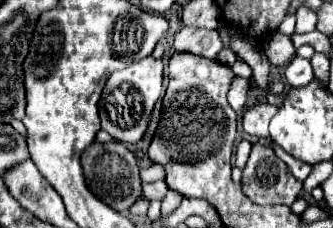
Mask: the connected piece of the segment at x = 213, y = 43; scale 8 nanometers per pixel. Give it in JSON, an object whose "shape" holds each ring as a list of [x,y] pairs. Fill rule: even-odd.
{"shape":[[[184,27],[174,37],[174,49],[194,53],[200,57],[214,59],[222,51],[222,39],[218,31],[198,29],[198,27]]]}

